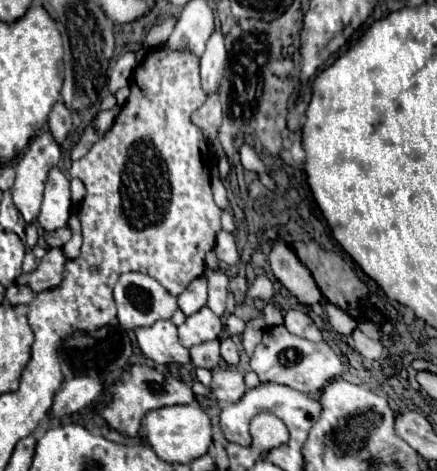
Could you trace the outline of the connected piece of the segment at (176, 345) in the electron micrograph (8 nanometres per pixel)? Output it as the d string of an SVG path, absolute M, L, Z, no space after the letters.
M158 320L150 328L136 328L142 354L158 366L190 362L188 350L178 342L176 326L170 320Z

